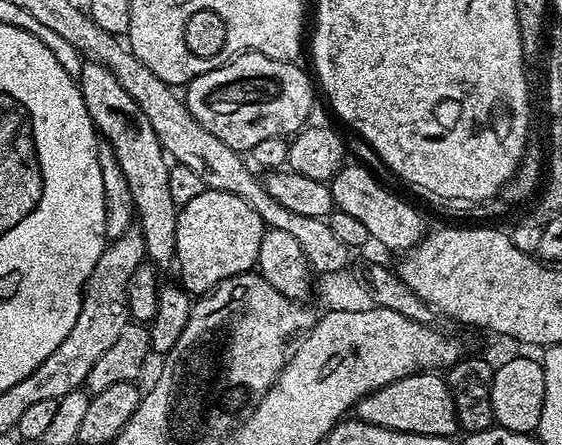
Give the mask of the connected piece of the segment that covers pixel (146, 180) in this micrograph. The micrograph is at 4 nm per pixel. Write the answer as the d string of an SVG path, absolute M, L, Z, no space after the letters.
M85 62L78 82L99 138L114 149L114 157L118 157L118 165L122 165L122 174L126 176L126 185L130 185L130 197L136 206L134 219L144 238L145 256L156 265L171 264L176 257L178 205L174 197L170 197L170 159L158 141L158 133L154 133L150 121L146 121L146 113L138 109L138 101L122 89L118 77L103 63Z

